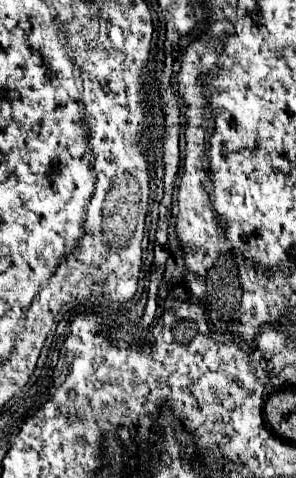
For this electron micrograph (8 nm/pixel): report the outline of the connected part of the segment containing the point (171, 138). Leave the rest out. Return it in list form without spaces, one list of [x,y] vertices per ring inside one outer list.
[[[179,124],[167,128],[167,134],[163,138],[163,162],[165,162],[165,196],[161,204],[169,210],[171,208],[171,196],[173,196],[173,182],[179,172]]]

